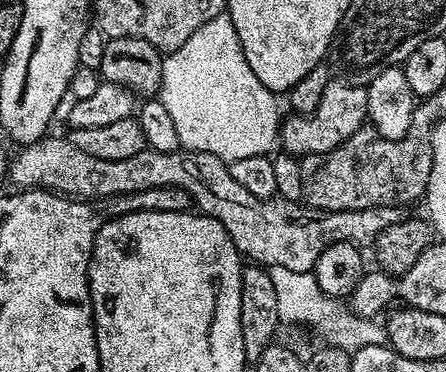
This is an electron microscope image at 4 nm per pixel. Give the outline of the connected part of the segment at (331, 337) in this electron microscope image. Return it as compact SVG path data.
M272 267L270 273L277 296L277 313L284 324L304 323L309 330L316 331L323 338L320 340L326 346L339 347L342 351L352 353L366 347L381 347L387 343L387 328L382 322L356 315L350 306L344 305L338 299L329 298L321 285L317 285L312 272Z

